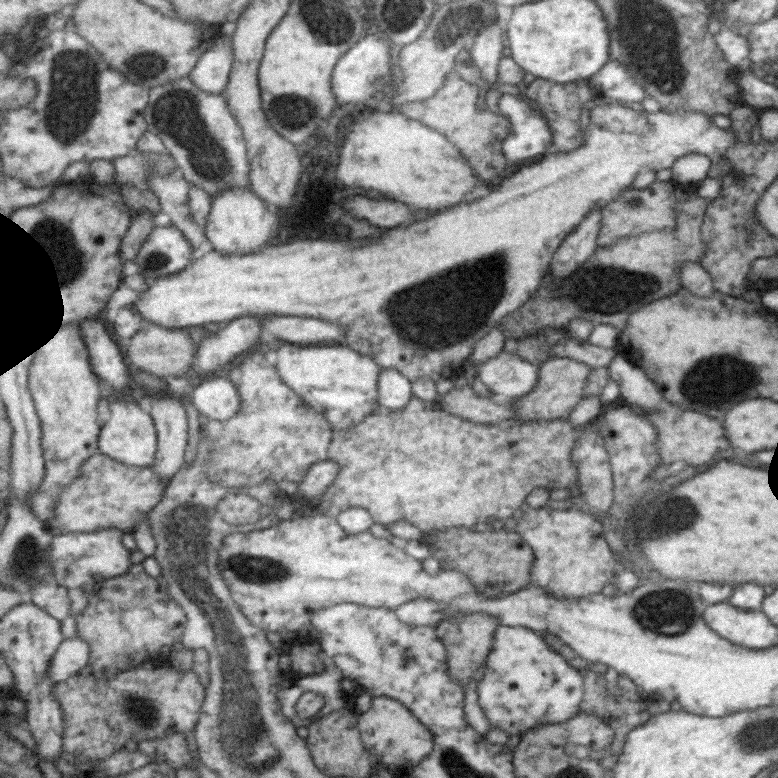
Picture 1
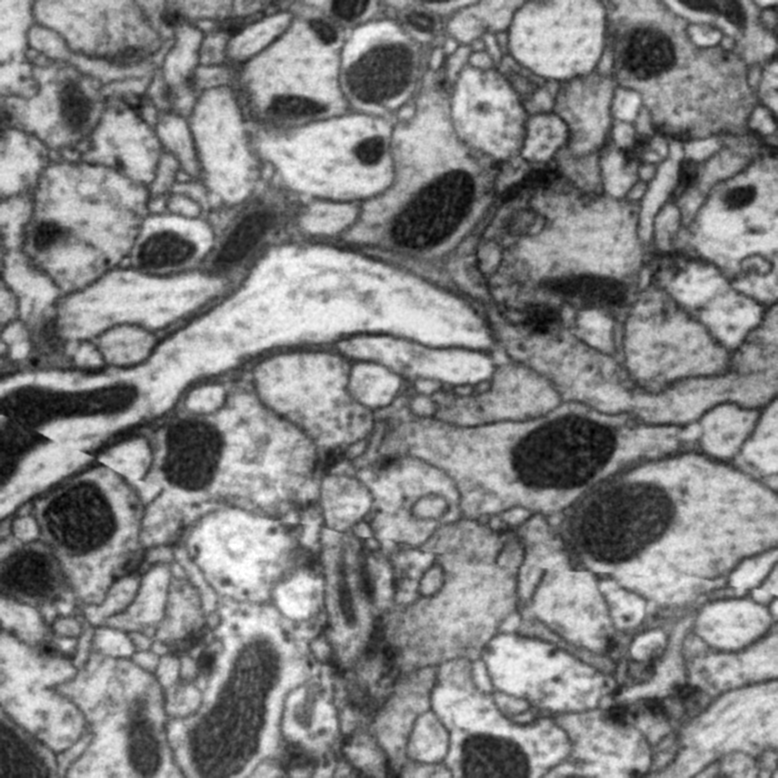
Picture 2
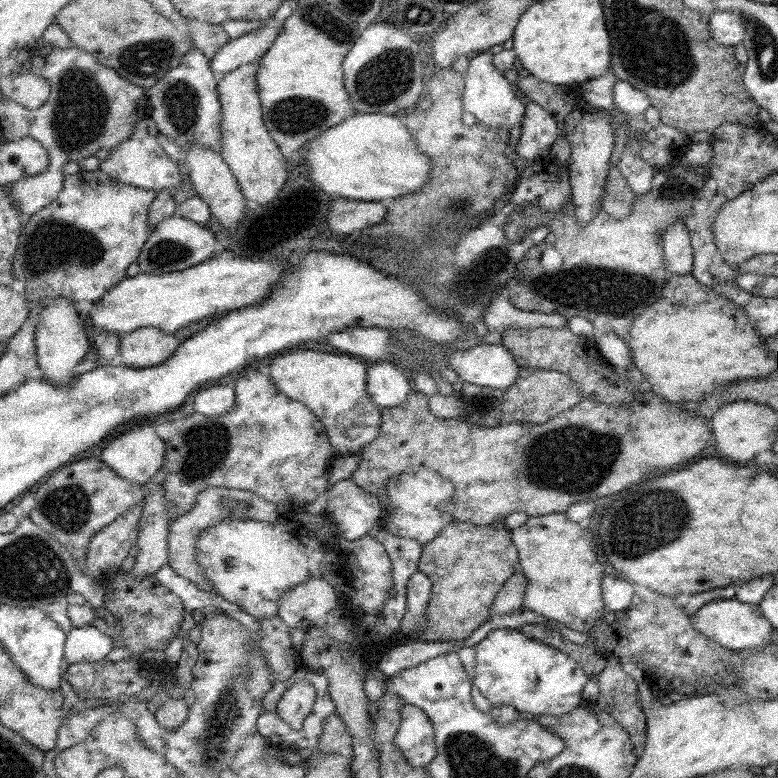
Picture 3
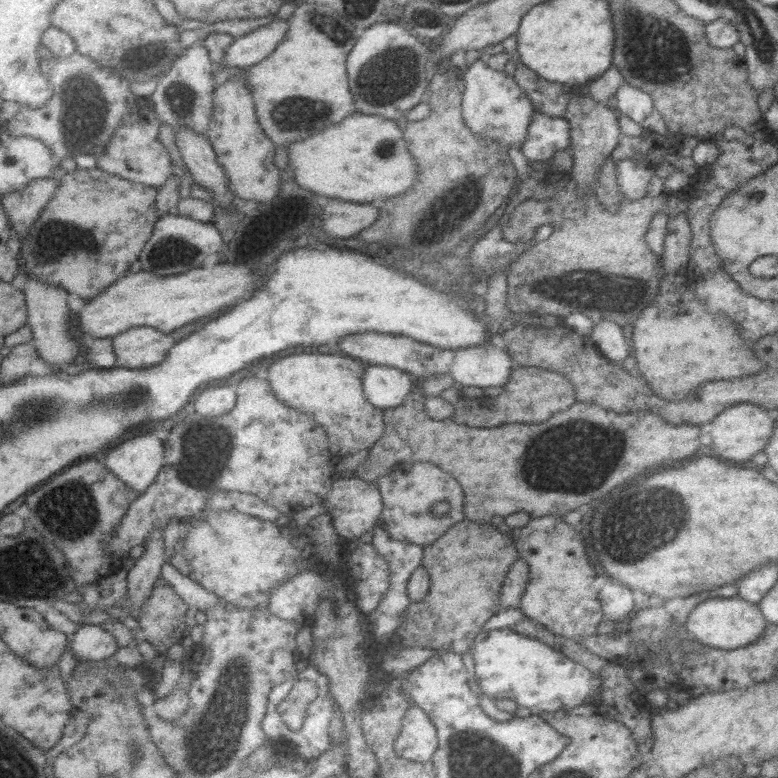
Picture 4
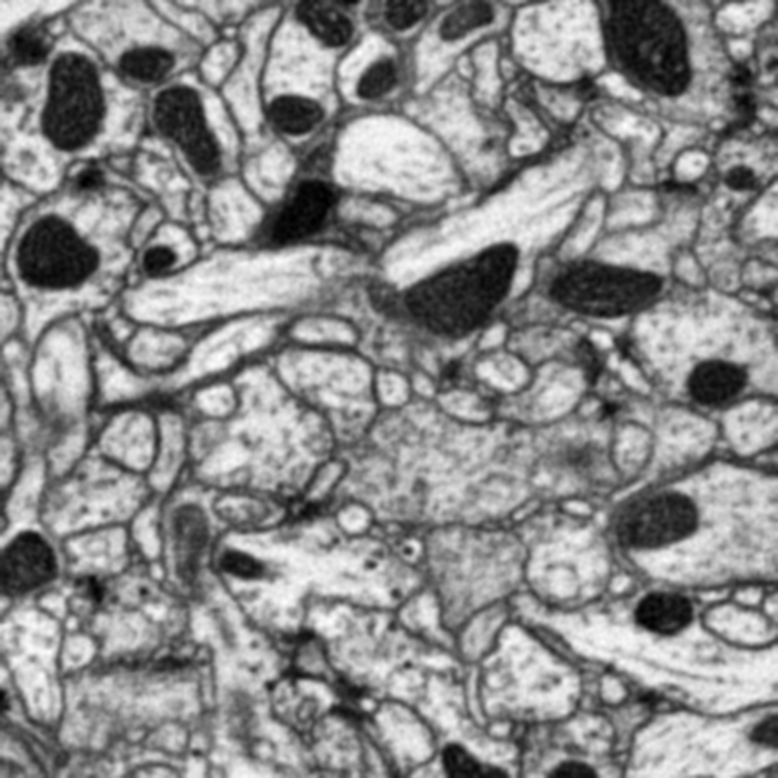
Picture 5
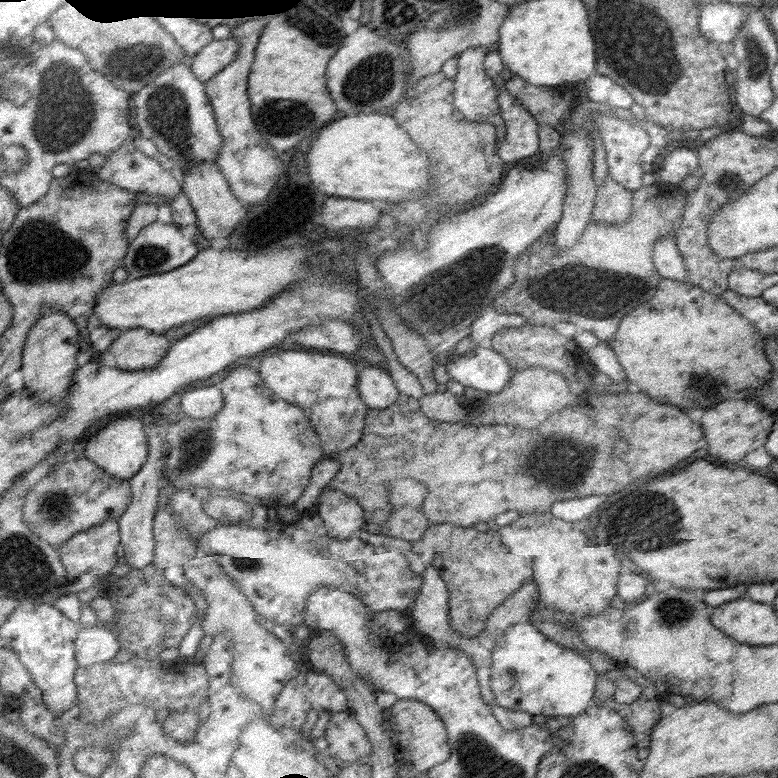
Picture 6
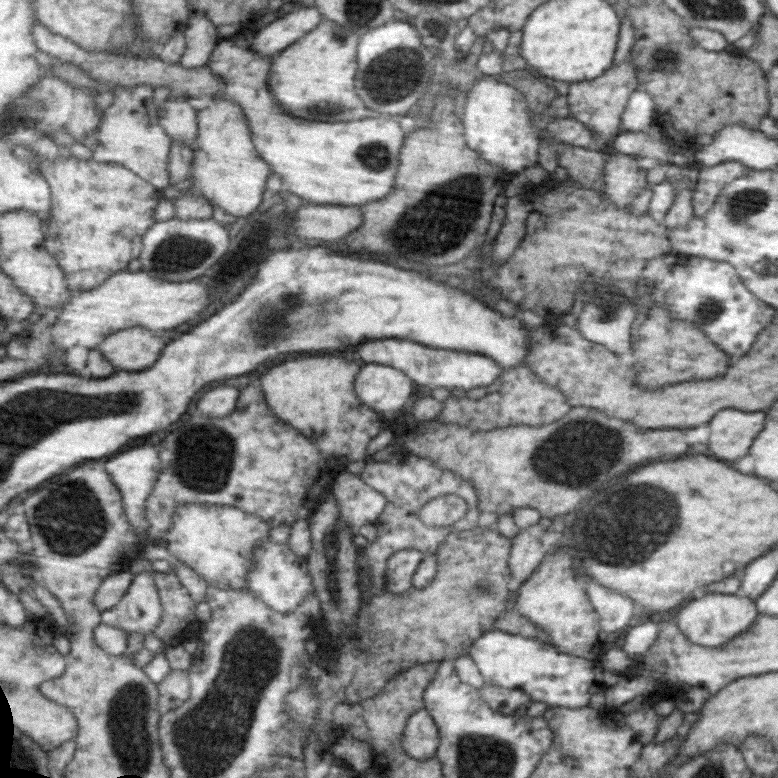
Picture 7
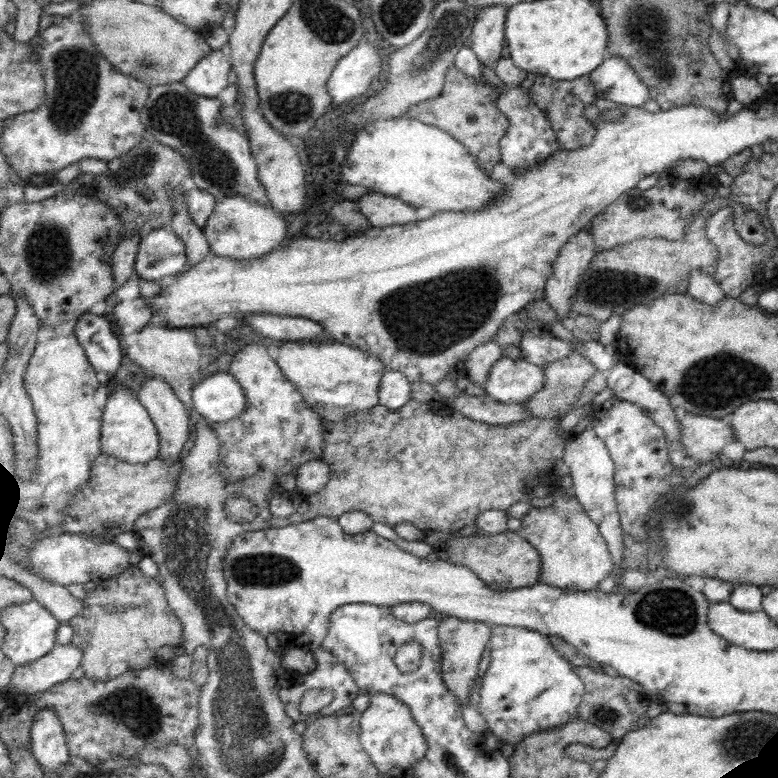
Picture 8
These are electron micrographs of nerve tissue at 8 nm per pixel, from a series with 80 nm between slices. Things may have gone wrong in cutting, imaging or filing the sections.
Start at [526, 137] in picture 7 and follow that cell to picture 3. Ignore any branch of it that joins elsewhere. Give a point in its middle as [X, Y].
[487, 95]

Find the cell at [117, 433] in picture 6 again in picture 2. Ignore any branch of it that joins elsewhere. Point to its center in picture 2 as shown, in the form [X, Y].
[127, 464]

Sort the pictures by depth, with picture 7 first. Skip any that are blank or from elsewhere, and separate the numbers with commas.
7, 2, 4, 3, 6, 5, 1, 8

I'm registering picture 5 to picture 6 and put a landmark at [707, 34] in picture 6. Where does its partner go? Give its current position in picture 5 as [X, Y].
[720, 32]

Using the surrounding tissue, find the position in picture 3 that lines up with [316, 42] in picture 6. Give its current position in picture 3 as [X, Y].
[329, 40]

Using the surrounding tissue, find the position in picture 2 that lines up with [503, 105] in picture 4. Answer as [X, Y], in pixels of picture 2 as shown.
[492, 102]

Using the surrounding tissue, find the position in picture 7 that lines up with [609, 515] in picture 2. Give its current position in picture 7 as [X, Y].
[620, 518]

